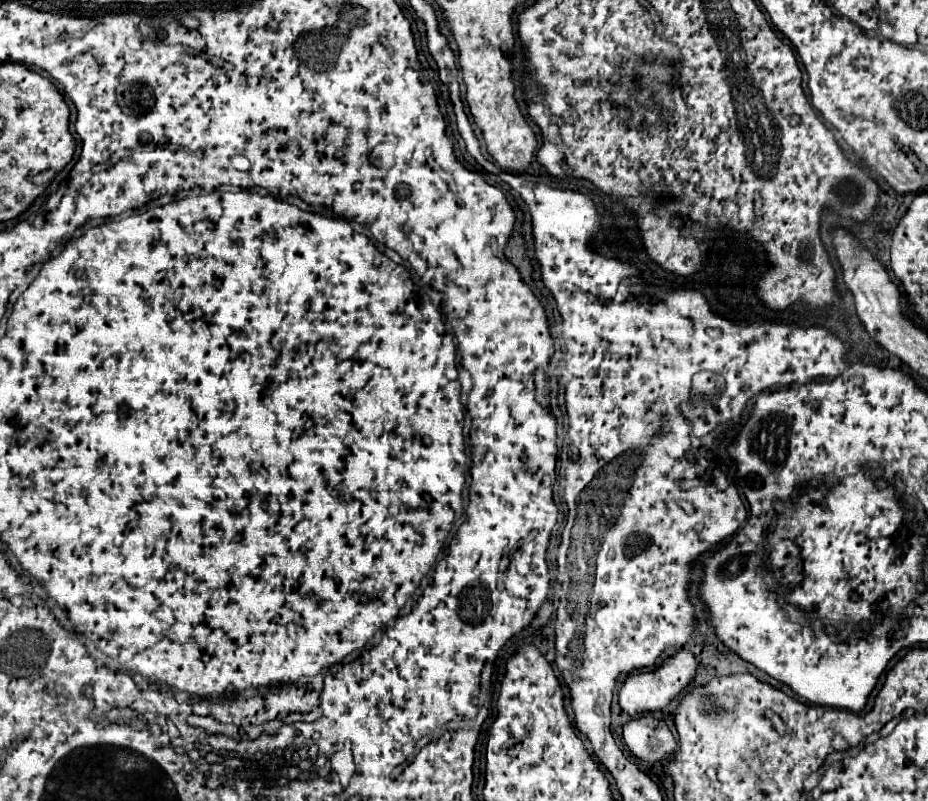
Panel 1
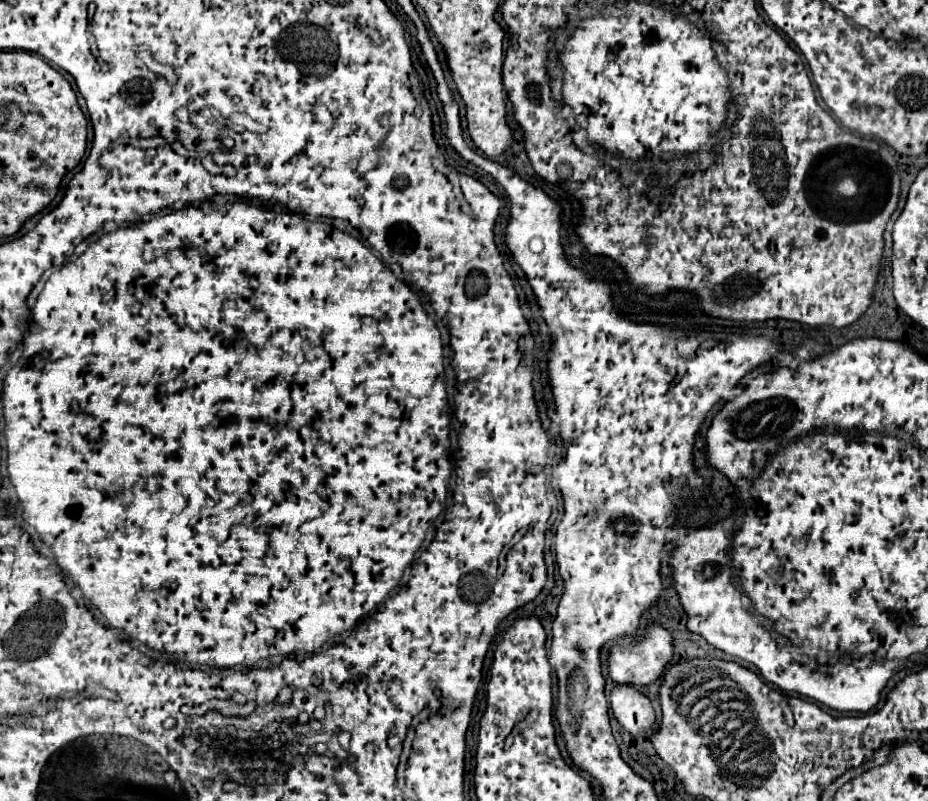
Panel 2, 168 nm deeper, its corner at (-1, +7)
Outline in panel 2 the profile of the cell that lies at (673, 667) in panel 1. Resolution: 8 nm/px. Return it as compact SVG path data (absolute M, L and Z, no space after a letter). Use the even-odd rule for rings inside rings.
M650 625L646 631L646 637L636 645L614 645L610 647L610 659L608 659L608 671L614 683L618 685L634 685L634 687L648 687L656 683L670 661L674 659L674 637L670 631L666 631L662 625Z

